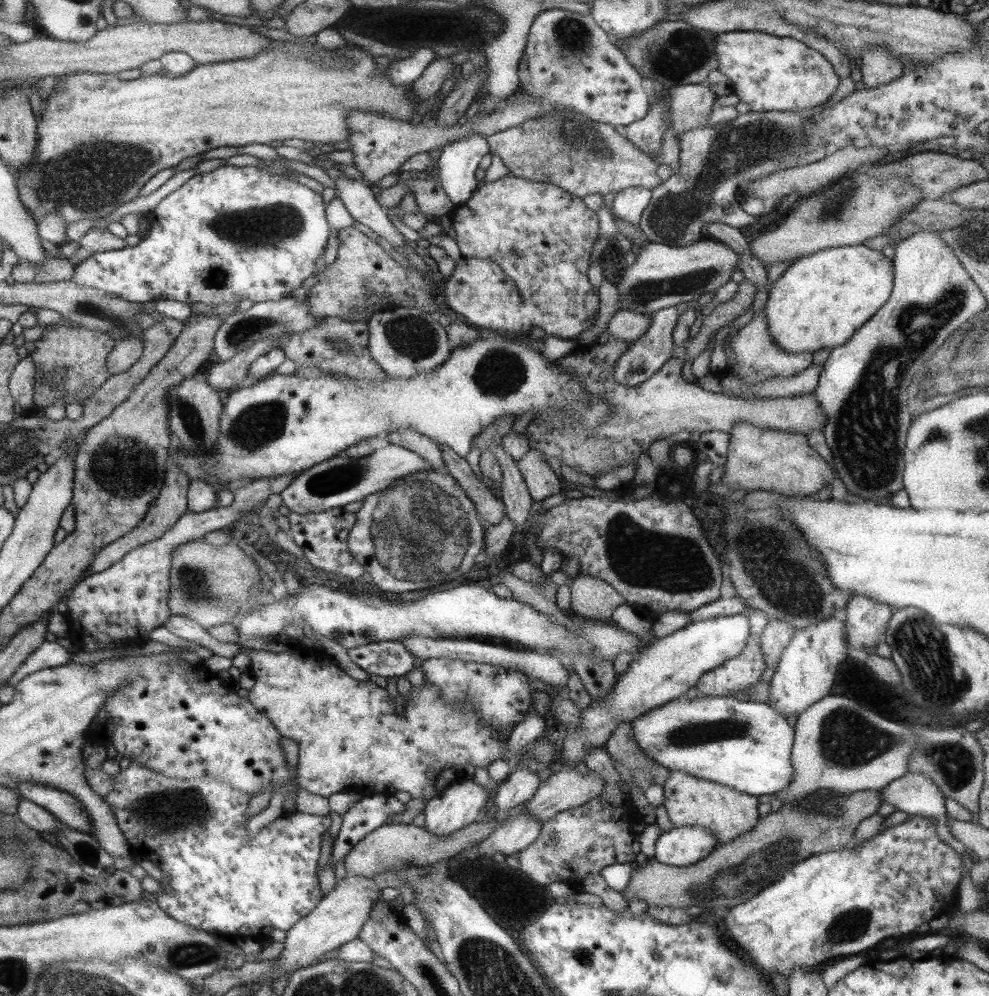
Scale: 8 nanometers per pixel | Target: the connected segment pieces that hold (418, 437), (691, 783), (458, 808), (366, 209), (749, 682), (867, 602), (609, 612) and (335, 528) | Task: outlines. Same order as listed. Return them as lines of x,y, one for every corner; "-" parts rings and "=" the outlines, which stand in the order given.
408,428
407,430
395,430
386,435
386,439
398,446
408,448
424,457
430,462
436,471
445,471
446,462
442,458
442,448
436,441
426,438
424,434
=
678,769
669,772
670,775
666,777
663,786
665,796
663,804
673,827
694,825
706,827
716,835
717,842
721,846
748,833
760,819
758,797
=
471,778
453,782
438,796
426,802
424,827
440,836
450,835
476,820
490,798
489,787
482,787
=
344,174
334,181
338,198
342,200
354,220
386,238
391,246
407,248
407,239
388,217
388,209
376,200
370,185
=
750,637
744,647
744,650
734,658
723,662
718,668
708,671
700,677
696,683
696,688
706,696
732,696
732,693
738,689
746,689
760,681
760,677
766,670
766,661
764,661
763,646
760,645
761,637
=
853,595
846,606
844,627
854,648
875,652
892,618
892,608
864,595
=
579,574
574,577
571,587
572,610
584,619
612,620
614,609
624,604
624,597
608,582
594,575
=
343,507
332,508
320,513
298,514
290,512
288,516
290,522
290,534
294,542
304,551
304,560
312,566
332,572
332,574
342,574
350,580
361,580
364,574
364,567
354,560
354,556
349,552
348,537
350,529
356,522
356,515
347,512

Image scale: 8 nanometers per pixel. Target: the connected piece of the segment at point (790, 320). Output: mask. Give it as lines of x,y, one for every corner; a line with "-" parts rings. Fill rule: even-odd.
863,244
827,248
795,260
772,284
764,307
772,341
788,353
813,353
843,345
890,298
894,286
892,262
882,251

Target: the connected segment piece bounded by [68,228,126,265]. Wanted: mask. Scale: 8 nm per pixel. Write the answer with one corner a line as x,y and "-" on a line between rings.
108,228
90,229
78,242
78,250
68,257
76,265
86,260
86,258
90,258
92,254
100,251
122,249
122,247
126,246
125,240
114,236

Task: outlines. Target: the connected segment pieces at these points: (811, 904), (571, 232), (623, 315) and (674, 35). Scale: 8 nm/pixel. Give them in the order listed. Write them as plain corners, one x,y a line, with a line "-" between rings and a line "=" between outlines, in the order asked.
911,815
903,823
880,831
855,848
825,851
798,862
781,879
776,879
747,902
727,909
725,934
738,946
736,950
744,950
768,976
778,970
787,979
791,970
800,965
822,970
832,960
872,951
888,936
908,934
939,915
949,916
959,906
962,861
952,846
940,840
930,817
=
512,174
485,183
482,187
478,187
474,194
462,204
462,218
458,218
458,246
462,256
468,258
480,258
480,260
492,260
496,262
514,282
516,282
525,306
530,310
530,320
533,326
542,328
546,334
554,335
563,339
576,339
584,330
591,328
592,315
599,312
600,308
600,292
592,286
590,278
588,278
588,269
590,266
590,256
592,247
599,238
598,213
591,208
586,207
583,198
570,194
567,190
561,189
559,186
548,182
534,182
525,178
520,178
=
620,310
608,321
607,332
620,340
635,341
642,337
650,327
651,316
632,310
=
683,20
662,22
638,36
630,38
613,37
612,41
622,49
628,62
640,71
642,78
651,78
669,88
683,84
707,82
708,74
718,68
718,59
713,54
717,34
700,32

